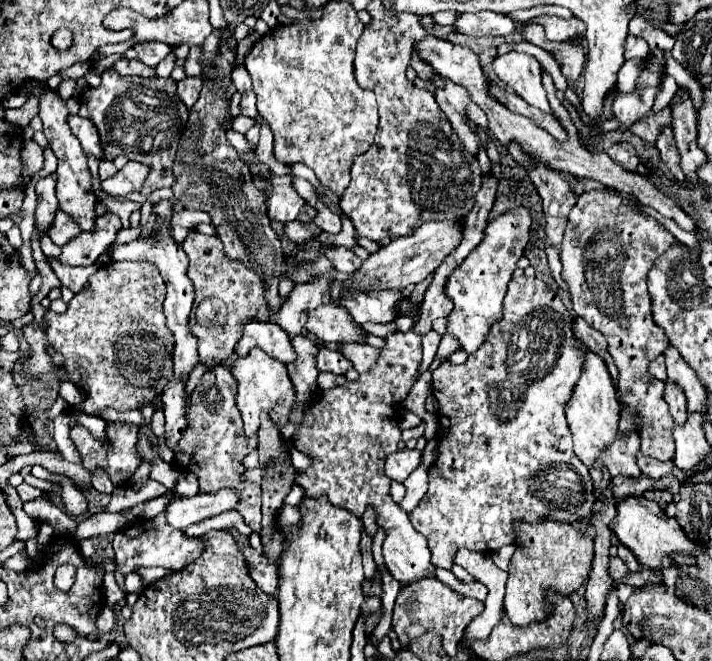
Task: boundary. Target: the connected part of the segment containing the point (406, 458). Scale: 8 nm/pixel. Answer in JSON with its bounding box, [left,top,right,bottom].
[386,449,422,481]

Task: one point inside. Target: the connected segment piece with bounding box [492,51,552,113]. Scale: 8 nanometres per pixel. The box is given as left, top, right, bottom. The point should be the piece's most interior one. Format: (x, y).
(521, 72)

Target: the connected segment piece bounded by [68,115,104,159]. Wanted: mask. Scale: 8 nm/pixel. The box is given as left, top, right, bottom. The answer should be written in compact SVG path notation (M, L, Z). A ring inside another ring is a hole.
M70 115L68 125L70 125L72 133L78 137L78 141L84 149L84 155L92 155L96 159L104 157L104 149L100 145L100 135L98 135L96 125L92 125L92 121L82 119L80 115Z

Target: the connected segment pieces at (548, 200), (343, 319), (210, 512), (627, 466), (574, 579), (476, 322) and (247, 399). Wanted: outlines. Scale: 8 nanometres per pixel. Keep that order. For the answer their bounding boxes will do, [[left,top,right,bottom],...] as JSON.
[[530,159,578,291],[306,303,370,343],[166,489,238,529],[590,433,640,483],[504,523,594,627],[446,207,530,355],[232,349,296,437]]

